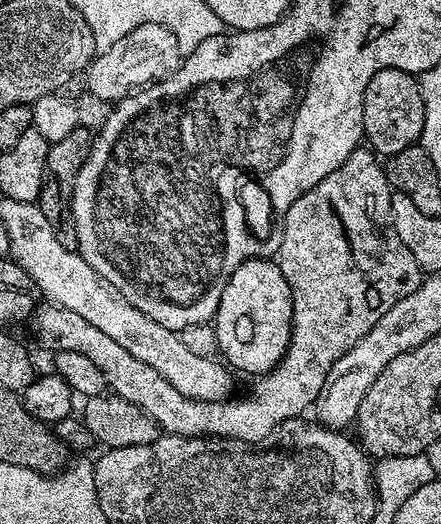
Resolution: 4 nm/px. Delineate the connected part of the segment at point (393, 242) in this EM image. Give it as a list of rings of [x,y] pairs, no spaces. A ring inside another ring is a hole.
[[[360,145],[356,147],[355,151],[347,160],[341,164],[337,169],[333,169],[333,173],[329,173],[329,177],[325,177],[313,189],[309,189],[305,194],[293,201],[293,205],[287,210],[286,215],[282,216],[281,223],[281,245],[279,246],[279,253],[277,262],[281,273],[285,277],[285,281],[291,290],[291,340],[287,346],[285,357],[280,363],[275,366],[267,374],[258,376],[254,380],[255,383],[251,387],[251,396],[248,399],[238,399],[232,397],[230,399],[223,399],[220,403],[210,403],[209,401],[201,401],[200,399],[190,399],[181,393],[177,393],[177,389],[173,389],[173,385],[169,385],[169,381],[165,381],[165,377],[161,377],[161,373],[157,373],[157,369],[149,369],[149,365],[145,365],[145,361],[137,361],[137,357],[133,357],[133,353],[129,353],[129,349],[124,349],[122,345],[117,345],[117,341],[113,341],[113,337],[108,337],[106,333],[101,333],[101,329],[96,329],[95,326],[89,325],[89,321],[84,321],[77,313],[72,313],[70,309],[59,307],[56,303],[50,301],[44,302],[42,305],[36,306],[35,314],[30,320],[29,327],[35,330],[35,339],[44,347],[48,353],[57,351],[68,351],[69,353],[82,353],[83,356],[89,357],[89,361],[93,361],[93,365],[97,365],[97,369],[101,369],[101,373],[105,377],[108,388],[114,394],[119,395],[125,401],[129,401],[133,405],[137,405],[137,409],[141,409],[149,417],[153,417],[153,421],[159,428],[161,428],[168,435],[194,435],[196,437],[222,437],[225,439],[237,439],[241,443],[254,443],[256,445],[262,444],[264,440],[270,437],[275,430],[280,427],[287,419],[300,418],[304,413],[303,410],[310,408],[314,404],[318,394],[321,393],[322,386],[325,385],[327,374],[333,369],[334,363],[361,337],[365,337],[369,333],[369,329],[393,308],[393,305],[401,301],[402,298],[408,297],[414,290],[417,290],[422,285],[425,272],[419,266],[419,262],[413,257],[413,253],[409,253],[409,249],[405,249],[405,245],[401,241],[401,237],[397,237],[394,227],[391,225],[391,196],[393,192],[391,189],[391,182],[387,179],[387,173],[384,164],[380,162],[374,151],[368,149],[366,146]]]

